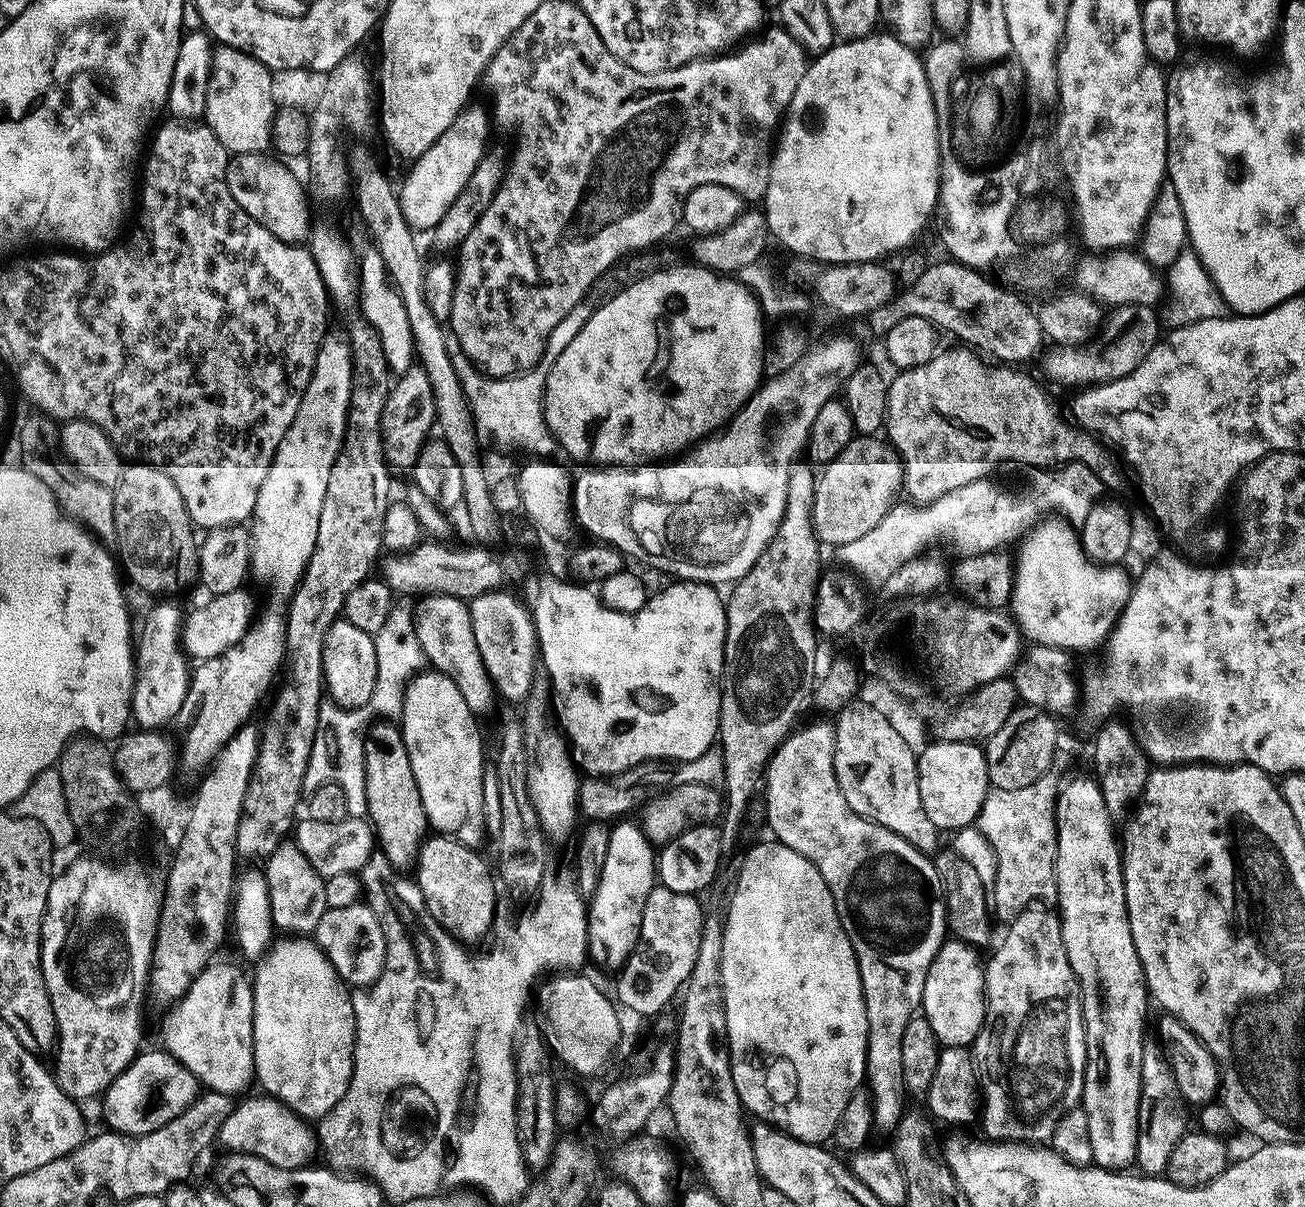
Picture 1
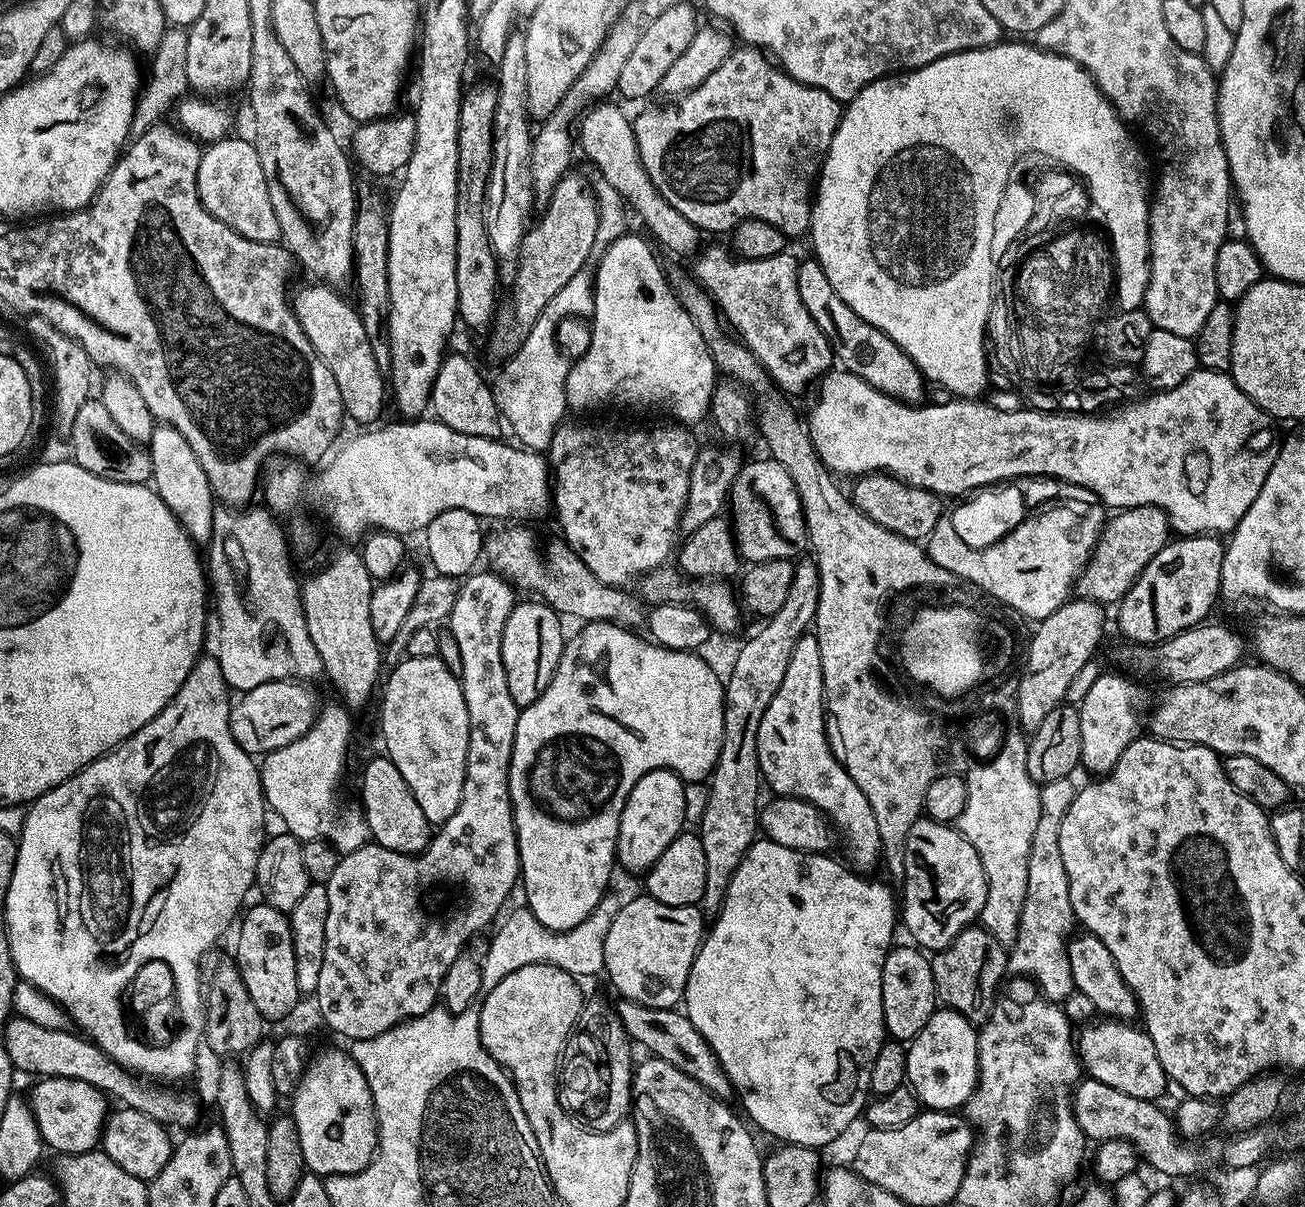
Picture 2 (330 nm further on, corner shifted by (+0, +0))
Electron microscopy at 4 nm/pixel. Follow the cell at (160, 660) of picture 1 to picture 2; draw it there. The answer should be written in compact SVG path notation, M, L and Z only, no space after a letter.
M157 423L146 447L152 456L151 483L156 493L176 515L191 540L200 546L207 545L212 539L212 523L217 501L206 478L206 470L202 470L202 462L198 462L198 454L194 454L194 450L190 448L190 442L176 428L162 423Z

